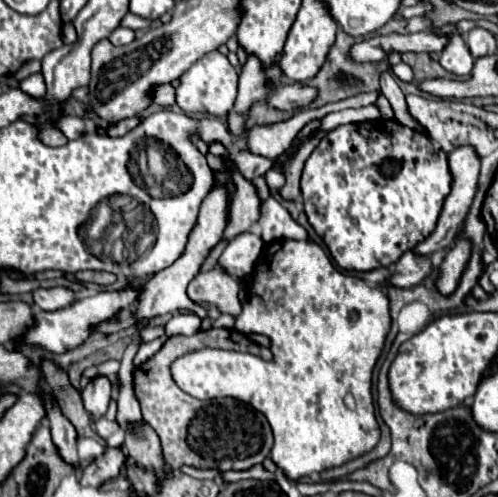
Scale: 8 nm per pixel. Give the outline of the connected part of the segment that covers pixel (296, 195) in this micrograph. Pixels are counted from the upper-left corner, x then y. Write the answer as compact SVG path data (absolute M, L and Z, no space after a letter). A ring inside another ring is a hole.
M320 133L318 137L306 141L298 153L294 155L294 159L290 161L290 165L286 167L286 185L280 189L280 195L284 201L300 201L300 173L304 167L304 161L308 159L308 155L312 153L312 149L318 145L318 141L324 137L326 133Z

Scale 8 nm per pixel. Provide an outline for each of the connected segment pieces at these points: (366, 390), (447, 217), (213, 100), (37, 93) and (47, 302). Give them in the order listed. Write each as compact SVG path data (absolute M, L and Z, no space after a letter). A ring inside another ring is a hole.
M278 239L278 241L272 241L270 245L266 245L266 249L262 251L260 259L258 259L258 265L254 269L254 273L250 277L244 279L246 281L246 287L248 287L248 301L242 305L242 313L238 315L236 319L236 329L240 331L252 331L252 333L260 333L260 335L266 335L270 337L272 341L272 353L274 353L274 361L265 361L258 356L221 349L206 348L200 351L192 351L190 355L182 355L180 359L176 359L176 363L172 365L172 377L176 381L176 385L186 391L188 395L196 397L196 399L216 399L216 397L234 397L238 401L244 401L248 405L252 405L256 411L264 413L272 431L274 431L274 447L272 447L272 455L270 459L276 463L278 469L282 469L282 473L288 477L288 479L300 479L300 477L308 477L312 473L320 473L324 469L330 469L330 467L338 467L338 465L344 465L368 451L372 451L380 439L380 429L378 429L378 421L374 417L374 405L372 405L372 393L370 393L370 387L372 387L372 369L376 365L376 359L378 355L382 353L382 347L384 347L384 339L386 339L386 333L390 329L390 313L388 313L388 297L382 293L382 289L378 287L368 287L362 279L354 279L354 277L346 277L342 275L328 259L328 255L324 253L324 249L312 241L292 241L292 239ZM346 393L352 393L358 407L354 409L348 409L344 405L344 397Z
M472 147L454 149L448 155L448 165L450 165L450 173L452 173L452 191L444 201L444 207L442 207L442 213L440 213L440 219L438 219L434 233L428 235L424 243L414 247L414 253L422 255L422 257L428 257L434 251L446 249L446 247L450 247L450 243L454 243L454 239L456 239L456 235L464 223L464 217L470 209L470 203L474 201L474 195L476 195L476 185L478 185L478 175L480 175L480 157L474 155L474 149Z
M210 51L204 57L200 57L180 79L180 85L176 87L176 103L182 111L186 113L208 113L214 117L226 115L236 101L236 91L238 91L238 73L222 55L220 51Z
M34 73L34 75L26 77L24 81L20 81L18 89L30 97L43 97L46 93L46 84L40 73Z
M54 287L54 289L36 289L34 293L34 303L42 311L56 311L64 309L74 301L74 293L66 287Z

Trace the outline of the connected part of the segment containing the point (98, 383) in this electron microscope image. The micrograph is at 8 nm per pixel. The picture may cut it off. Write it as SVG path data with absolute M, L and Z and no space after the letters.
M96 377L90 385L86 385L82 389L82 403L84 403L84 409L92 415L92 419L100 419L106 409L108 409L108 403L110 403L110 381L106 377Z

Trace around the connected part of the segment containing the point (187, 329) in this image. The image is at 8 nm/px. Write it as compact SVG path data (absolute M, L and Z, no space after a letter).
M178 313L166 323L166 335L194 335L200 331L200 317L196 313Z

